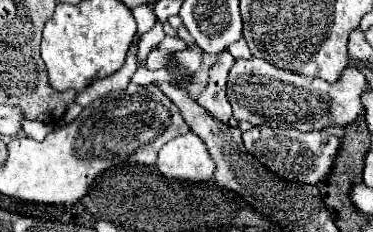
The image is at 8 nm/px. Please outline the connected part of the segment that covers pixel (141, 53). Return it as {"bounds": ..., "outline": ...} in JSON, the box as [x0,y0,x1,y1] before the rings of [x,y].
{"bounds":[137,22,164,67],"outline":[[[156,22],[156,26],[154,26],[150,32],[142,34],[140,44],[138,44],[137,53],[137,58],[140,60],[142,67],[145,66],[145,60],[148,56],[148,52],[150,52],[152,48],[156,48],[162,40],[164,40],[164,32],[162,32],[162,24],[160,24],[160,22]]]}

